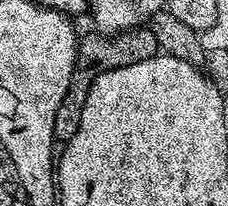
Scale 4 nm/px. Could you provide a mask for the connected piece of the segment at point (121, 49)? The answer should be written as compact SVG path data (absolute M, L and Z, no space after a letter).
M140 27L128 29L126 33L104 35L91 31L87 38L78 42L75 51L75 70L69 79L69 91L65 91L65 99L57 107L57 115L53 115L53 135L56 142L66 143L77 135L77 127L81 127L81 111L85 107L85 99L91 84L105 71L113 71L117 67L125 67L133 63L141 63L145 59L156 56L160 52L154 28Z

